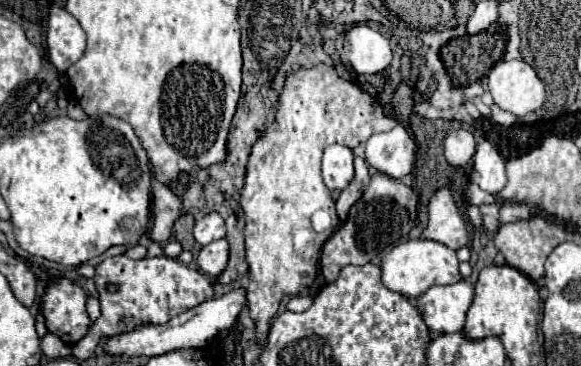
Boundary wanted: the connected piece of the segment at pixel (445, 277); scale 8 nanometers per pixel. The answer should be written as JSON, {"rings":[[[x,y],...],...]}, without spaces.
{"rings":[[[414,239],[406,241],[398,247],[394,247],[384,259],[382,259],[382,283],[404,297],[416,299],[422,293],[426,293],[432,285],[448,285],[460,281],[458,271],[458,257],[456,251],[438,243],[438,241],[426,241],[426,239]]]}

